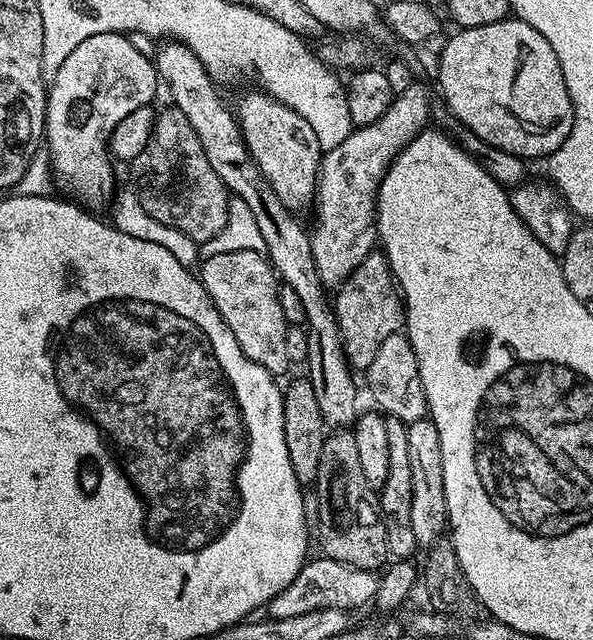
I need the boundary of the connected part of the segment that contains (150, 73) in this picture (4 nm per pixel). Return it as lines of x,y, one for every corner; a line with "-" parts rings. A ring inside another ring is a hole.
122,32
92,34
65,59
57,73
48,84
46,94
46,131
44,133
45,147
50,147
48,159
52,175
61,186
66,186
72,192
79,192
76,197
79,205
90,210
102,208
111,203
115,195
114,176
110,173
111,157
108,155
110,132
120,118
132,114
132,110
147,107
150,99
160,88
160,77
155,65
148,57
142,57

